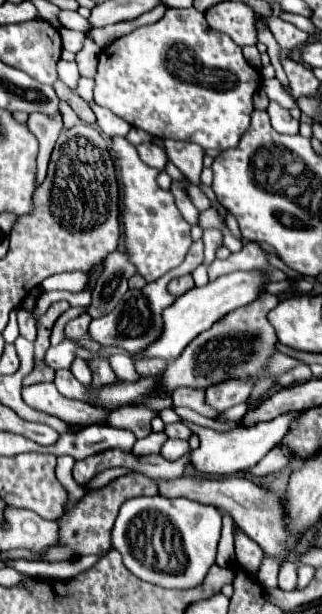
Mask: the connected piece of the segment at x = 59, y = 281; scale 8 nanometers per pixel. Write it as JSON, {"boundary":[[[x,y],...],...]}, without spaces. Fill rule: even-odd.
{"boundary":[[[58,273],[42,281],[42,289],[68,289],[68,291],[80,291],[88,287],[88,275],[86,273]]]}

